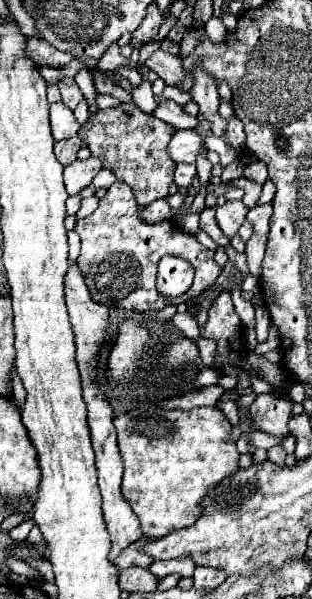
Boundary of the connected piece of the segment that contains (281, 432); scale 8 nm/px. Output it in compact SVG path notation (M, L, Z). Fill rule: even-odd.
M259 394L249 406L249 418L255 428L277 438L289 436L289 420L293 418L293 400L279 400L271 394Z

